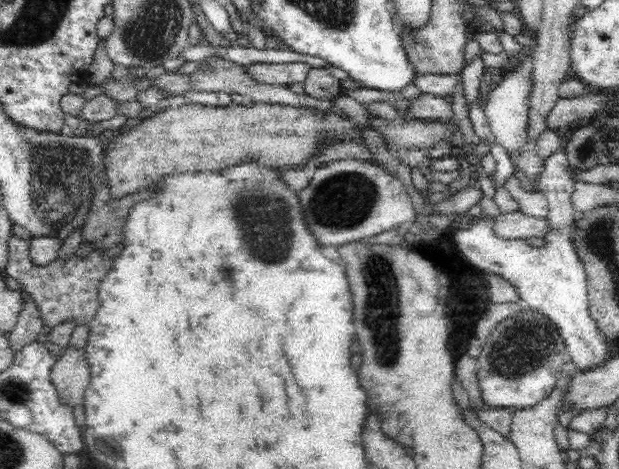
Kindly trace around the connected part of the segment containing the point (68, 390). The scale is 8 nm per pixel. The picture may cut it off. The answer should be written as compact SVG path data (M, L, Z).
M66 348L52 366L50 375L62 403L74 407L83 403L84 392L91 378L83 348Z

